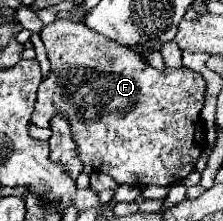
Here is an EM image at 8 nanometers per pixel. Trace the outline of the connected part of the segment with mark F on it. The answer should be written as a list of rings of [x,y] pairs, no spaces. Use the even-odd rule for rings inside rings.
[[[56,20],[40,32],[50,58],[50,74],[40,82],[38,100],[32,114],[36,126],[50,128],[54,114],[68,118],[72,140],[78,146],[78,160],[90,164],[96,172],[112,176],[118,184],[128,186],[170,186],[184,180],[196,166],[198,156],[206,148],[204,130],[200,126],[200,110],[204,104],[206,82],[202,74],[182,66],[156,70],[148,60],[118,42],[110,42],[84,22]]]

